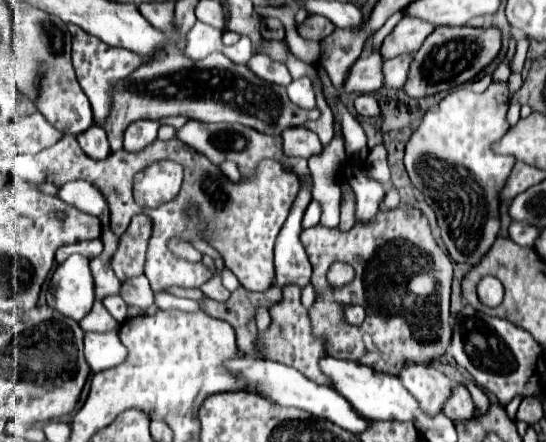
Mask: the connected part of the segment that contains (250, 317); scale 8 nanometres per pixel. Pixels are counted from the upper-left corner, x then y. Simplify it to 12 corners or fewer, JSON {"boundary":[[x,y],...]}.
{"boundary":[[238,287],[228,301],[204,301],[204,311],[228,321],[246,357],[256,347],[256,309],[282,301],[282,289],[254,293]]}

